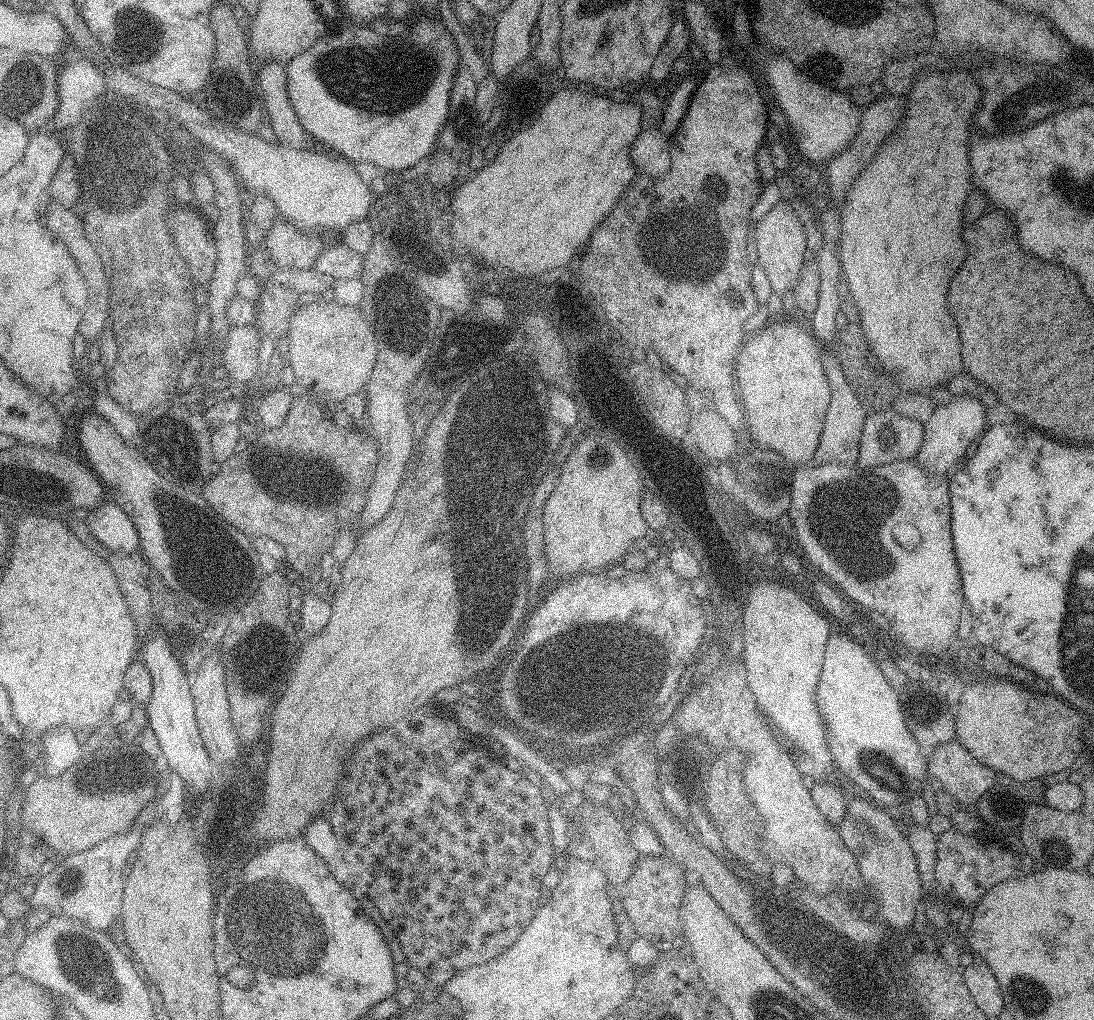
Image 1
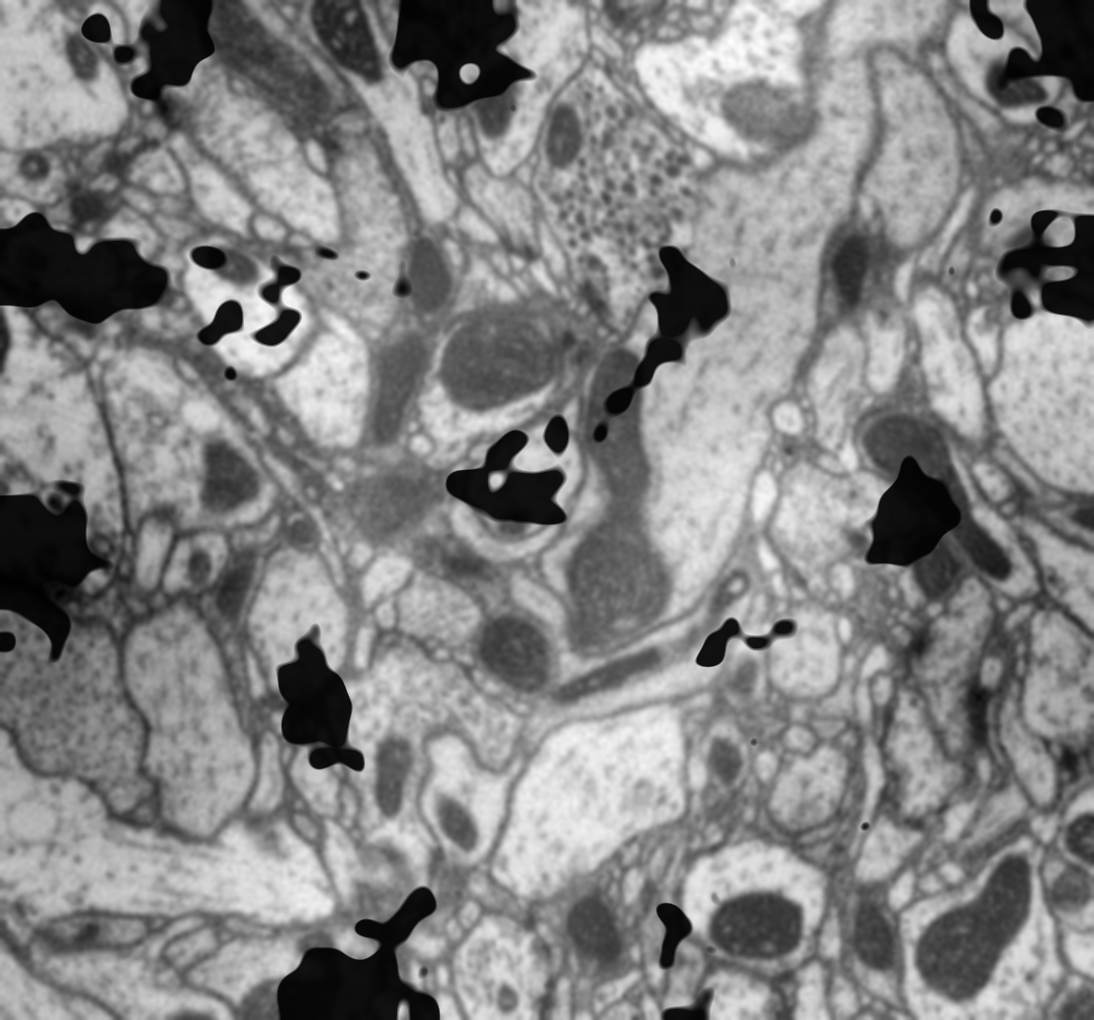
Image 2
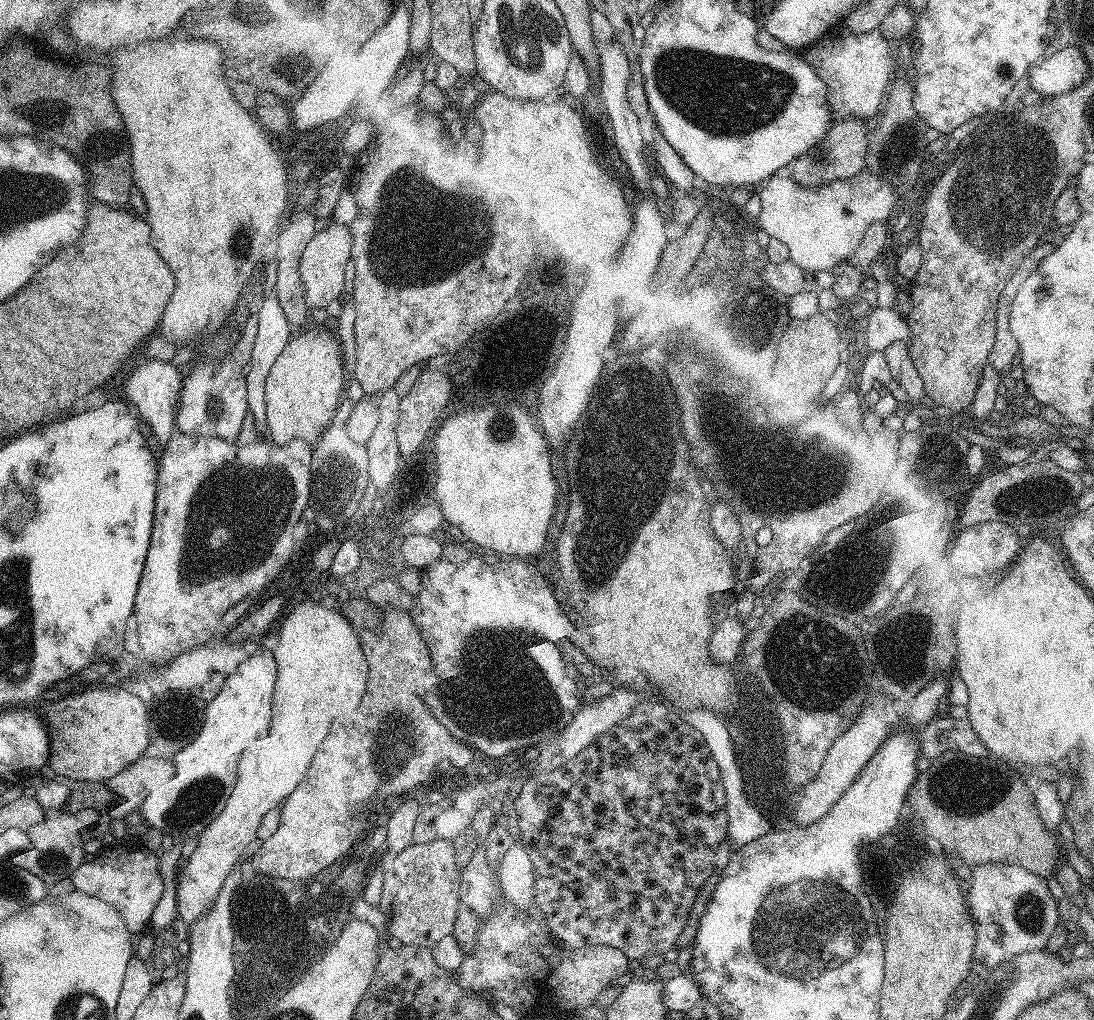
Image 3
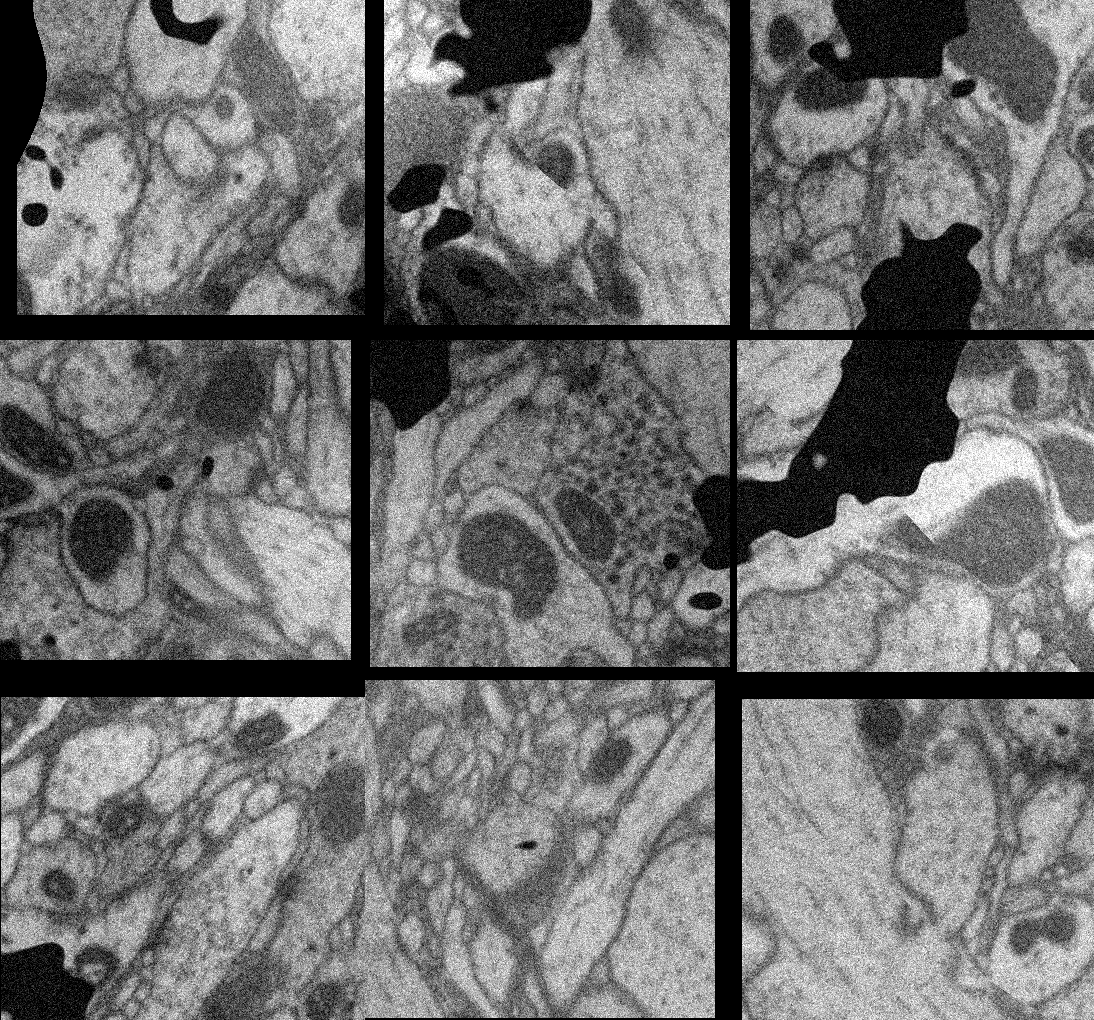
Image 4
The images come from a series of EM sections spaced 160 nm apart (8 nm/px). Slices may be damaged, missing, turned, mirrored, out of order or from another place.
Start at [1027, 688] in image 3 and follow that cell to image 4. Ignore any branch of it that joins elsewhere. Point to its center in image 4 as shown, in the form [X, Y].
[676, 950]

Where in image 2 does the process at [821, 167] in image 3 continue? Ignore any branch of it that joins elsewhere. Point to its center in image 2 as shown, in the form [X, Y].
[828, 947]

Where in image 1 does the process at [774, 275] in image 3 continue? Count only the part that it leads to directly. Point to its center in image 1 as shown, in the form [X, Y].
[341, 262]

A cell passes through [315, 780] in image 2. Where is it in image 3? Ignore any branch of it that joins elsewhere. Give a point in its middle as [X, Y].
[323, 266]

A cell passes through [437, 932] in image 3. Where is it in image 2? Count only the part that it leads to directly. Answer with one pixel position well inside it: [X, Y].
[448, 138]

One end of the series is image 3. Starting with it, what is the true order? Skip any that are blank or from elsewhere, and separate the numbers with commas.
3, 1, 2, 4

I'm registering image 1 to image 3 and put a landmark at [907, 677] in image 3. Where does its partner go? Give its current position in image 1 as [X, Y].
[175, 676]

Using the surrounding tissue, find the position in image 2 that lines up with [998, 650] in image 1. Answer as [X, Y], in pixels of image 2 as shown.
[62, 344]

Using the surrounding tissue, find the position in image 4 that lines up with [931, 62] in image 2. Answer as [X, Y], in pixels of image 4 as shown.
[925, 965]

